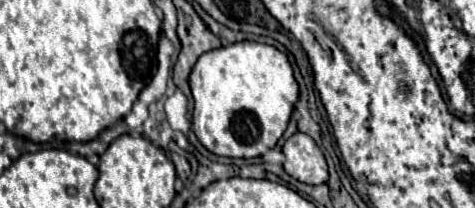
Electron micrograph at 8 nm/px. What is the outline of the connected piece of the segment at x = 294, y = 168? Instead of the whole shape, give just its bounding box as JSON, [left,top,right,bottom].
[283,133,329,185]

